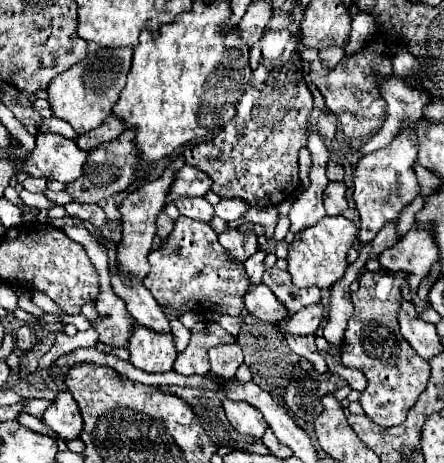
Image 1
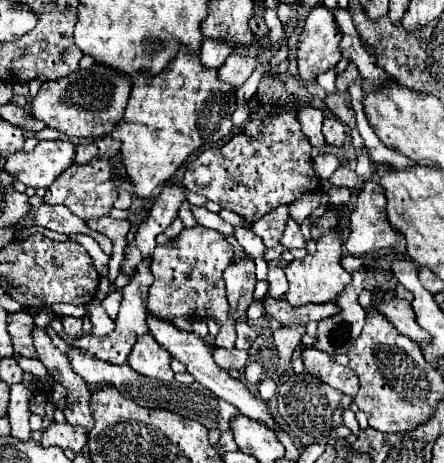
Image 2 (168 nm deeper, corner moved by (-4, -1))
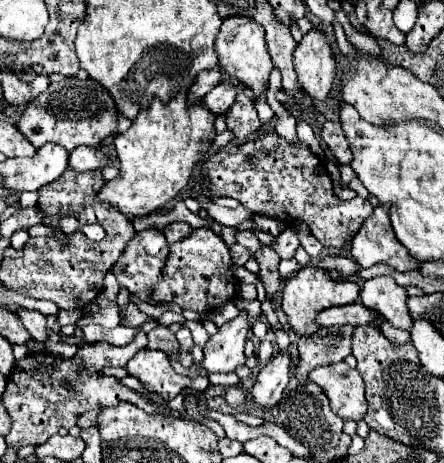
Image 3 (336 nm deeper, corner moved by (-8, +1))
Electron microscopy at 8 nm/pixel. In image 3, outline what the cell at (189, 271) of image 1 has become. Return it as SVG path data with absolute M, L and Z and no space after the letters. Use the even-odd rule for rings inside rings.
M208 228L194 230L184 240L170 246L168 262L162 270L162 282L156 284L152 302L174 302L182 310L212 312L224 302L236 298L236 278L232 274L232 258L226 242Z

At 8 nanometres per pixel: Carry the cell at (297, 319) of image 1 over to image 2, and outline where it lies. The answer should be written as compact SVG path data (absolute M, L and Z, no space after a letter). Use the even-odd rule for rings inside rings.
M288 326L288 328L280 328L274 332L274 344L280 354L278 372L284 372L288 368L292 352L300 346L300 338L304 334L306 334L306 326Z

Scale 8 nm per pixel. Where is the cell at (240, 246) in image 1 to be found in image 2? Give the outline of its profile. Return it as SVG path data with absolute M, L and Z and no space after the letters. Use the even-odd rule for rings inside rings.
M244 252L240 260L234 260L228 270L224 272L226 280L226 294L230 302L230 312L232 320L244 320L248 306L254 302L254 284L256 284L256 274L254 274L254 260Z

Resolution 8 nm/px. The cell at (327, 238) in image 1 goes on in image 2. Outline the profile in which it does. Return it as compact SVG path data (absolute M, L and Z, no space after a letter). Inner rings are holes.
M330 230L328 234L318 238L314 254L304 256L302 260L294 260L294 262L290 262L284 268L286 278L290 282L290 290L286 292L286 300L292 306L302 306L302 304L310 304L310 302L316 302L316 304L332 302L344 290L344 286L352 280L352 276L340 264L340 260L342 260L342 246L344 246L344 242L342 242L340 232L338 230Z

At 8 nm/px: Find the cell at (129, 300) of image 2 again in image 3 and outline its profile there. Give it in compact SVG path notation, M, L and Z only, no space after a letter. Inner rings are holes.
M138 330L136 338L126 346L112 346L112 344L82 344L76 358L82 360L82 364L92 366L96 370L102 370L106 366L124 366L136 352L140 352L148 344L148 338L144 332Z

